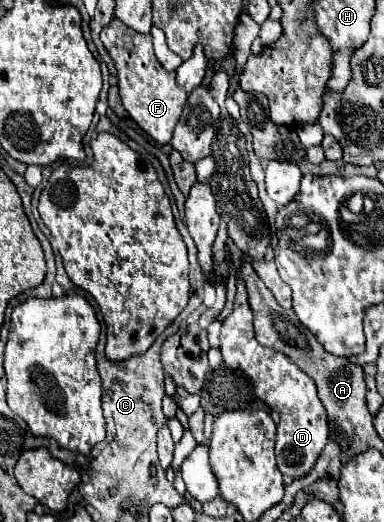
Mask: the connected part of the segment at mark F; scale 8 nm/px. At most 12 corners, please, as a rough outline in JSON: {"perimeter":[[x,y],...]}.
{"perimeter":[[112,19],[100,33],[122,105],[168,143],[188,99],[150,33]]}

